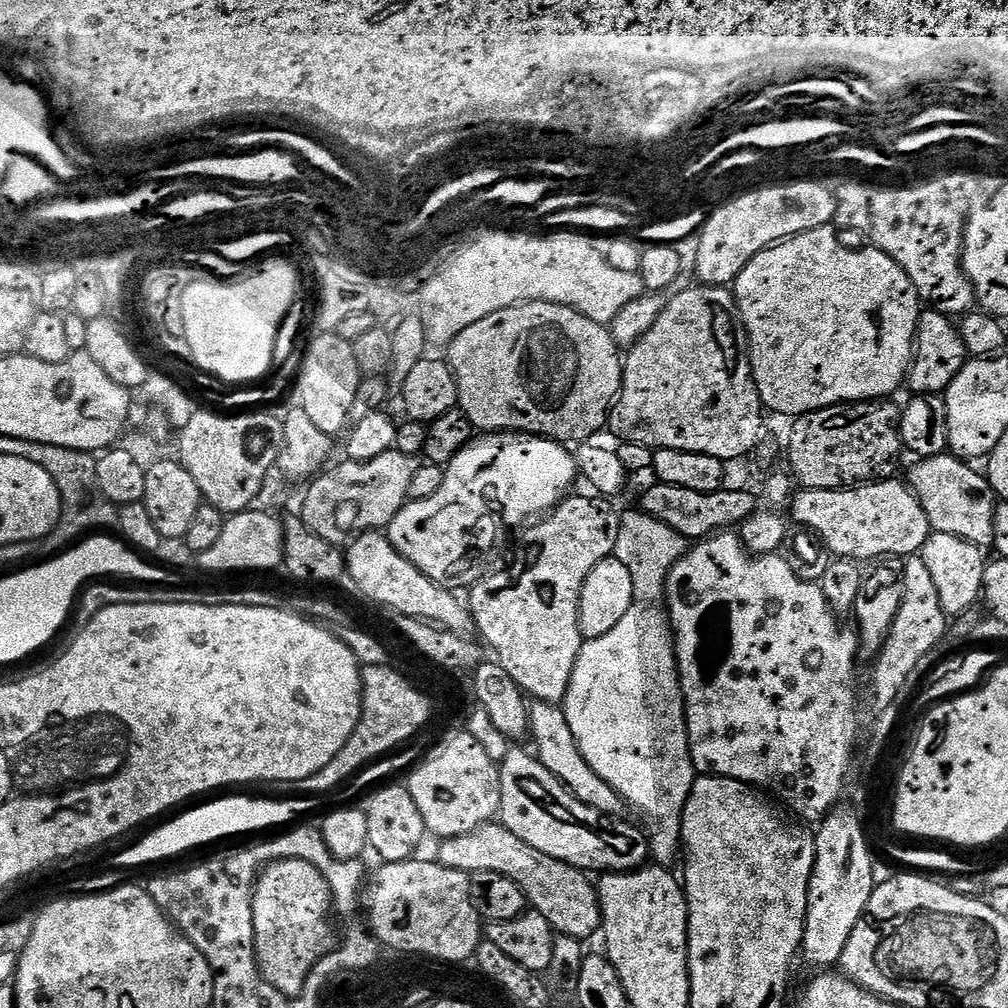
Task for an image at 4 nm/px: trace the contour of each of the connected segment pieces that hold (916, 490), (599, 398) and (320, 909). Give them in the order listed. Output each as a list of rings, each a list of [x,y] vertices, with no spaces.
[[[943,454],[917,459],[906,475],[906,483],[926,510],[932,532],[954,534],[971,544],[987,549],[994,538],[994,514],[998,497],[988,482],[987,475],[959,456]]]
[[[527,300],[525,304],[515,304],[509,308],[498,310],[482,322],[474,322],[474,326],[466,326],[458,338],[454,338],[452,343],[447,345],[446,363],[452,369],[456,385],[458,386],[458,406],[470,418],[473,429],[479,430],[484,434],[499,434],[502,432],[530,432],[534,436],[546,436],[549,440],[569,442],[588,442],[600,431],[605,431],[606,425],[610,420],[612,405],[616,403],[617,396],[620,395],[620,384],[624,381],[624,361],[621,349],[616,347],[611,331],[605,325],[594,322],[586,318],[578,310],[567,308],[554,302],[545,300]]]
[[[304,859],[276,860],[256,881],[252,917],[257,964],[263,977],[288,999],[300,998],[311,970],[337,947],[330,922],[333,910],[329,883]]]

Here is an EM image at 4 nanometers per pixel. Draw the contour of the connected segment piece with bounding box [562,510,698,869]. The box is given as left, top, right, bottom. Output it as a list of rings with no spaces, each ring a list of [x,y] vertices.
[[[639,510],[625,511],[621,515],[614,555],[622,566],[626,566],[626,570],[630,570],[630,578],[634,582],[634,602],[630,602],[630,610],[626,610],[614,630],[602,634],[602,638],[584,641],[562,701],[566,722],[570,722],[570,730],[574,733],[574,742],[578,742],[582,750],[582,758],[590,762],[598,778],[614,786],[625,802],[644,812],[648,819],[651,859],[659,867],[667,869],[673,867],[675,860],[677,863],[681,859],[684,807],[692,793],[692,785],[698,779],[688,745],[684,691],[680,689],[680,666],[676,662],[676,642],[666,599],[668,574],[689,547],[689,541],[682,534],[666,526],[666,522],[658,522],[658,518],[650,518]]]

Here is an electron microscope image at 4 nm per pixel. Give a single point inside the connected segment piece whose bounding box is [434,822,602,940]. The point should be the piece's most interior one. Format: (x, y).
(566, 896)

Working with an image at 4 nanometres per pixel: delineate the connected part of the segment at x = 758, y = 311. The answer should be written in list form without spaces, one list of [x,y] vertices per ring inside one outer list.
[[[829,226],[827,228],[815,228],[806,230],[802,234],[792,236],[789,240],[781,240],[779,244],[762,250],[738,274],[734,285],[736,304],[740,308],[740,317],[744,323],[744,329],[748,331],[748,356],[752,359],[752,377],[756,383],[756,389],[760,395],[760,402],[769,413],[777,412],[780,416],[795,418],[805,416],[808,412],[817,412],[823,408],[835,408],[849,402],[876,402],[881,398],[888,398],[891,392],[896,392],[905,383],[908,367],[912,365],[912,350],[916,342],[916,327],[918,318],[922,311],[920,295],[916,293],[914,282],[890,258],[885,252],[871,246],[864,248],[847,248],[842,241],[836,237],[837,229]]]

